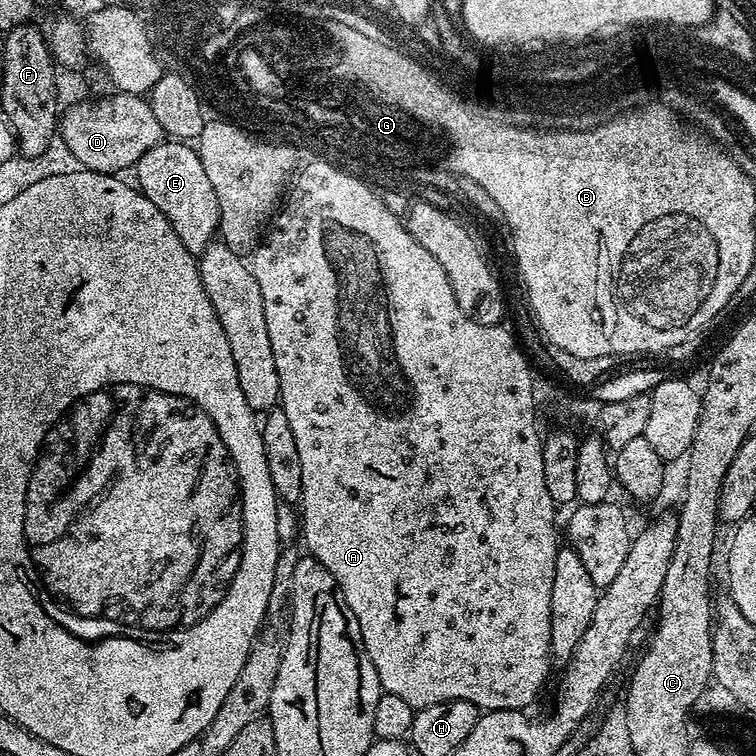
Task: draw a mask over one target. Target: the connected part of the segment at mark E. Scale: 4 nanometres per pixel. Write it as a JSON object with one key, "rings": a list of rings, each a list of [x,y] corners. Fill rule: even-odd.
{"rings":[[[171,138],[161,140],[158,146],[146,150],[146,154],[138,158],[135,172],[135,183],[140,191],[150,198],[150,202],[154,202],[154,206],[158,206],[158,210],[162,210],[166,222],[174,226],[174,234],[178,234],[188,252],[199,254],[217,239],[220,230],[218,197],[191,143]]]}

